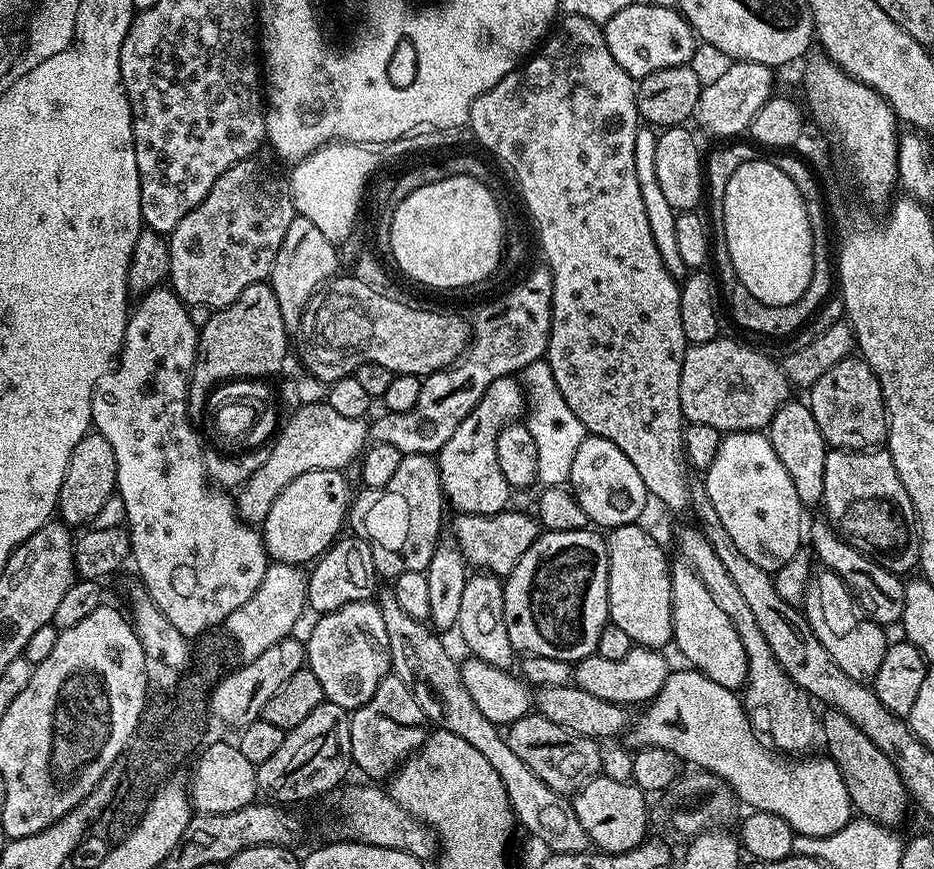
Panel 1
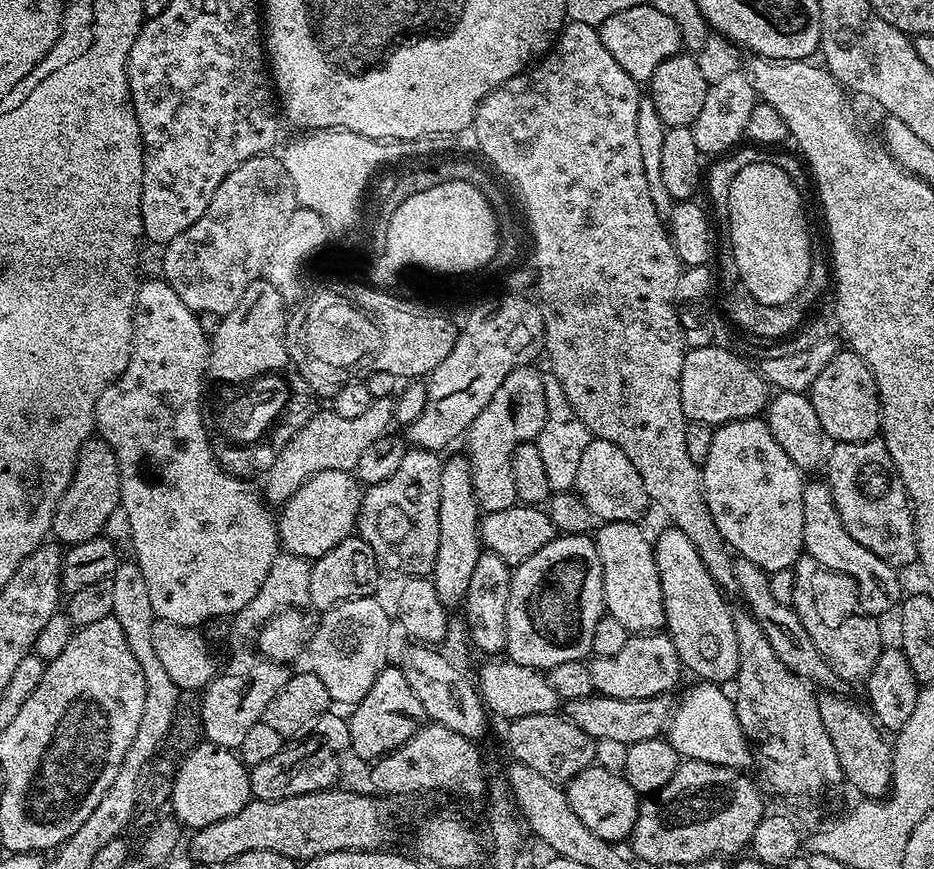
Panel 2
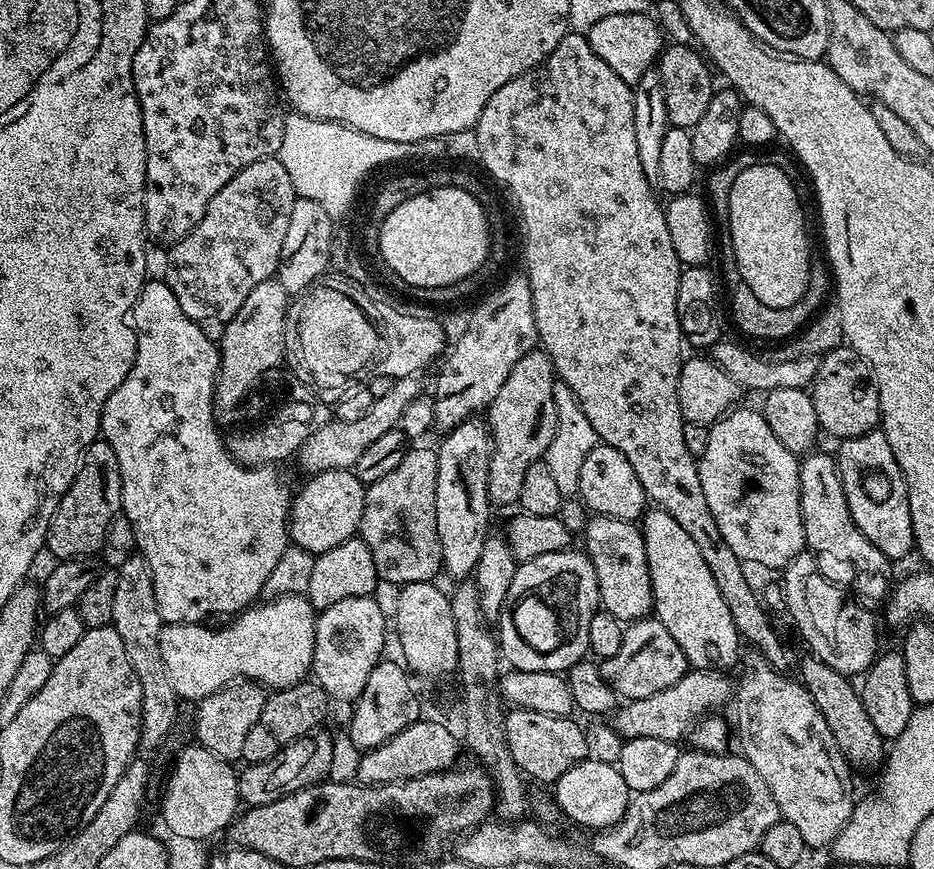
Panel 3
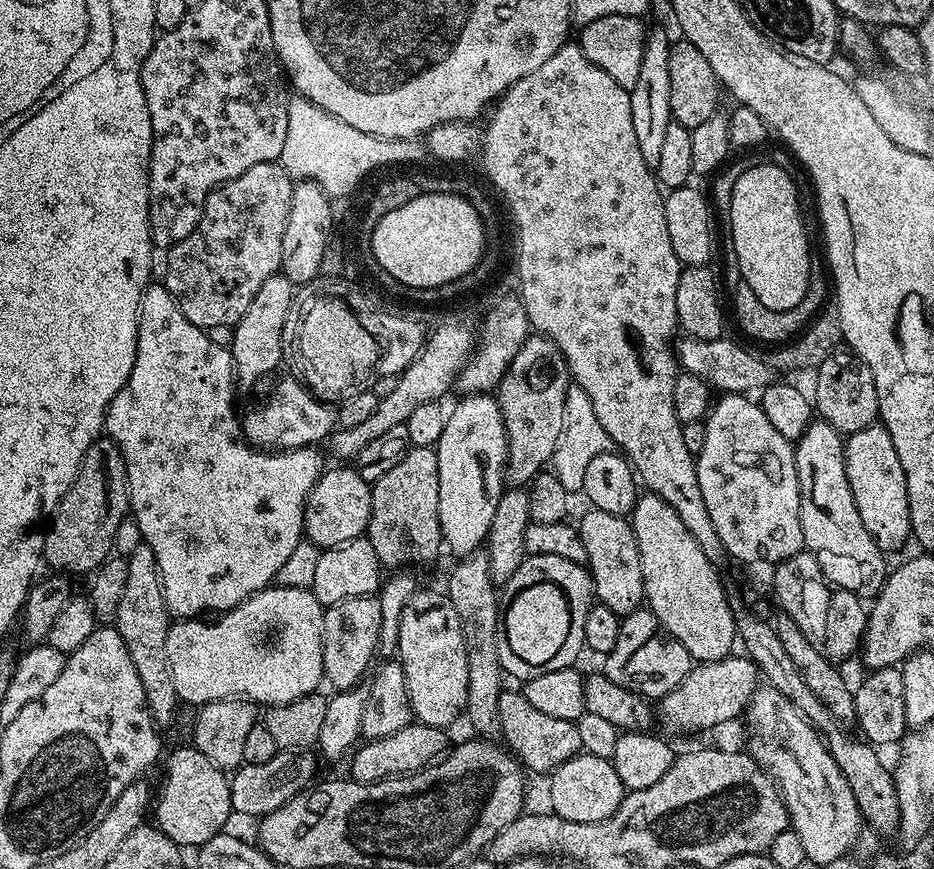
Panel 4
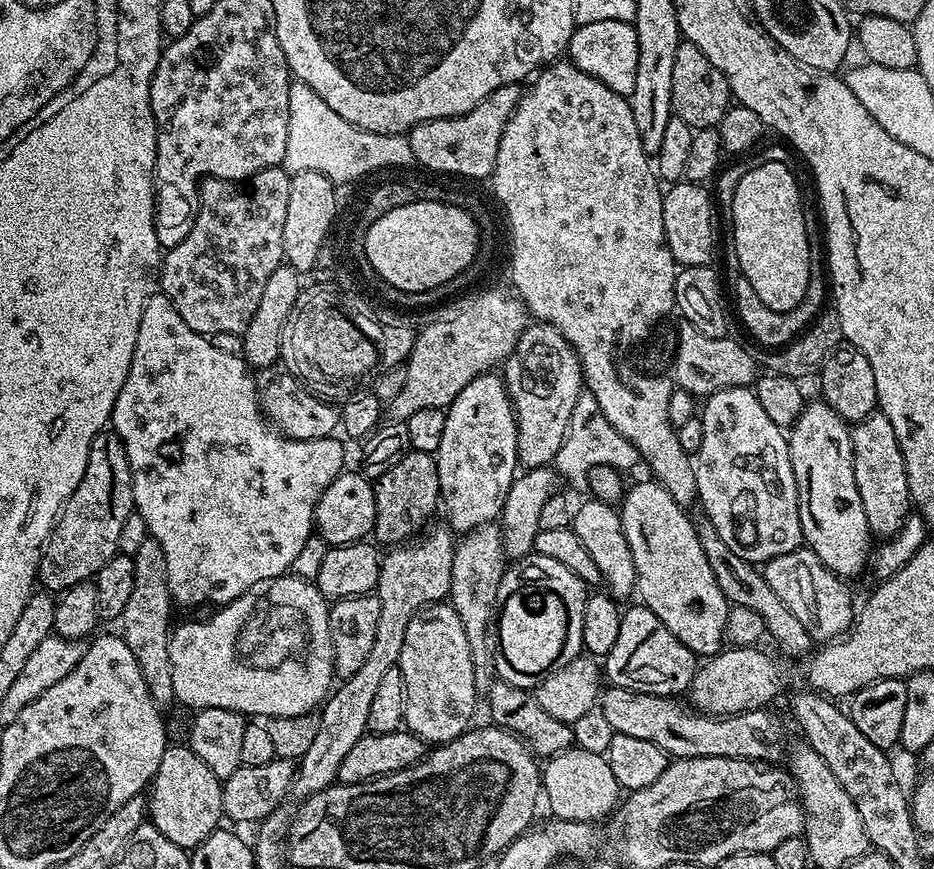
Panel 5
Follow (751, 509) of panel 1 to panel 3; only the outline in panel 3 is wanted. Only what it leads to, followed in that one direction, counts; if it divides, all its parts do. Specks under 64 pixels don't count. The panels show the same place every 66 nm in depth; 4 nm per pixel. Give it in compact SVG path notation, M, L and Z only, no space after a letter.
M737 406L711 425L708 433L710 434L710 442L706 442L706 454L702 454L698 458L698 467L702 494L706 494L706 506L710 506L710 514L714 514L714 522L718 522L718 534L722 534L726 546L730 546L730 550L734 550L734 554L738 554L741 562L747 562L749 565L751 565L750 563L761 564L764 568L783 570L793 558L800 555L806 548L804 523L802 522L802 510L800 509L800 460L797 453L786 450L786 446L782 446L782 442L778 442L778 438L774 438L774 430L770 430L763 411L757 409L755 412L752 408Z

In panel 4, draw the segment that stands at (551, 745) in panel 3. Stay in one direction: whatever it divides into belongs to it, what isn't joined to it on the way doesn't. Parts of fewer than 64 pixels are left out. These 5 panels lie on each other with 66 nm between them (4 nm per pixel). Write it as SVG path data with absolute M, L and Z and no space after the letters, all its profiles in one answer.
M505 690L501 692L498 698L498 714L500 715L500 736L503 743L529 773L551 774L570 758L581 755L583 744L581 735L578 734L577 721L542 714L542 710L526 702L523 691Z

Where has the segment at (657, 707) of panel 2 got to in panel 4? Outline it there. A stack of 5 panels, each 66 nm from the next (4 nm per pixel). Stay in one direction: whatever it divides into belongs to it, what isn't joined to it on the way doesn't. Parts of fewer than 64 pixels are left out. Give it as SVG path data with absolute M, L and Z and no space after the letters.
M730 654L705 664L693 663L690 674L686 674L670 694L659 697L659 723L661 720L672 732L700 732L703 728L728 724L735 716L745 715L748 699L756 693L757 687L756 663L743 654Z

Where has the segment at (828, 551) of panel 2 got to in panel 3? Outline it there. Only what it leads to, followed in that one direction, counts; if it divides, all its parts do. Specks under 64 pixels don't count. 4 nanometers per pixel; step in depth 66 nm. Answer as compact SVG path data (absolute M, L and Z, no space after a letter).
M821 450L813 451L805 455L800 460L800 509L802 510L802 522L804 523L804 542L813 553L829 552L836 560L845 560L848 564L853 564L861 576L856 580L856 592L860 595L859 603L869 610L876 610L880 603L887 601L890 596L890 584L888 588L888 576L880 569L880 563L885 563L885 556L854 526L854 518L850 518L850 506L846 506L846 494L842 490L840 481L840 472L836 469L836 457L829 454L828 456Z

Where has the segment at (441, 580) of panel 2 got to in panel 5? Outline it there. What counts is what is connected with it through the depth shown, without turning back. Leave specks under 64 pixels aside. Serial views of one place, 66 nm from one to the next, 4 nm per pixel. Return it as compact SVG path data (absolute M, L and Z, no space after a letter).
M496 374L475 376L470 386L466 386L466 390L462 390L462 394L458 394L458 398L454 398L452 405L446 410L446 427L442 429L442 443L434 453L442 508L448 511L446 524L453 533L473 532L478 526L491 524L499 517L506 502L506 494L518 475L517 442L516 415L503 379Z

